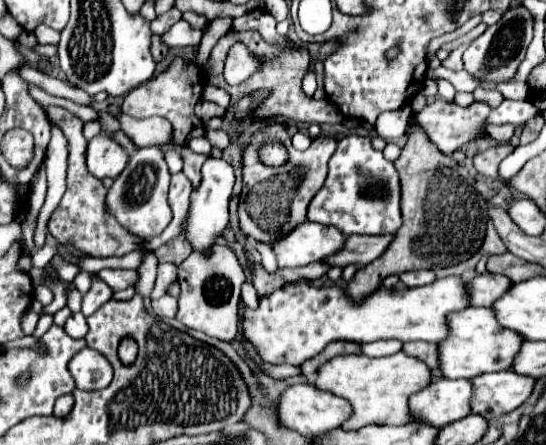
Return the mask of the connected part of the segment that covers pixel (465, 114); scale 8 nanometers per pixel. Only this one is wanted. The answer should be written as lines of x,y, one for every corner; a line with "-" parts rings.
436,101
434,105
426,105
420,113
414,113
410,117
410,127
406,129
406,135
410,133
412,125
422,127
422,131
428,135
428,139
446,155
452,155
458,147
462,147
464,143
468,143
470,139
480,137
480,131
484,127
484,119
488,117
490,107
486,103
472,103
470,107
462,109
456,103
446,103
446,101

